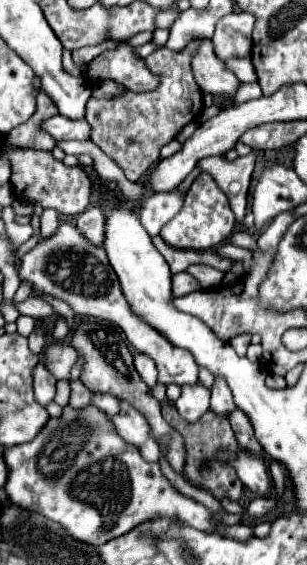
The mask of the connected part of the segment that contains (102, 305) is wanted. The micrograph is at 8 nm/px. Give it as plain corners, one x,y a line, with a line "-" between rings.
60,224
54,236
40,240
28,254
24,254
20,278
32,284
42,294
62,298
78,314
96,316
120,326
128,342
136,348
136,352
142,352
156,362
158,382
178,386
198,382
198,366
194,364
194,356
188,350
176,348
172,342
166,342
166,338
158,334
158,330
154,330
150,324
146,324
142,318
138,318
138,314
130,310
130,304
122,294
120,282
106,258
106,252
98,246
92,246
78,232
80,230
76,230
76,226
72,224

